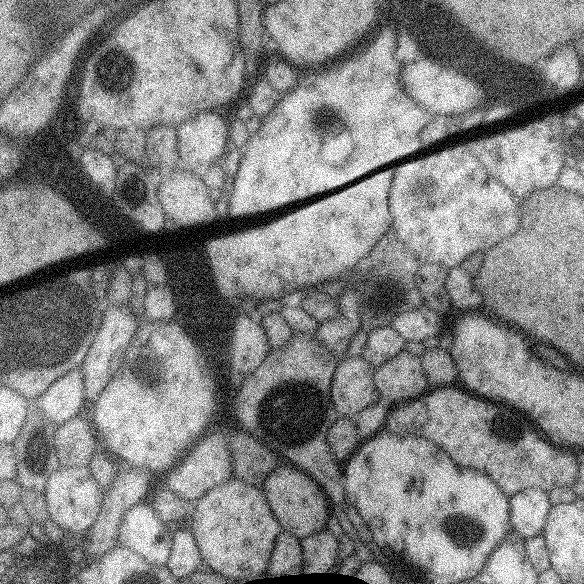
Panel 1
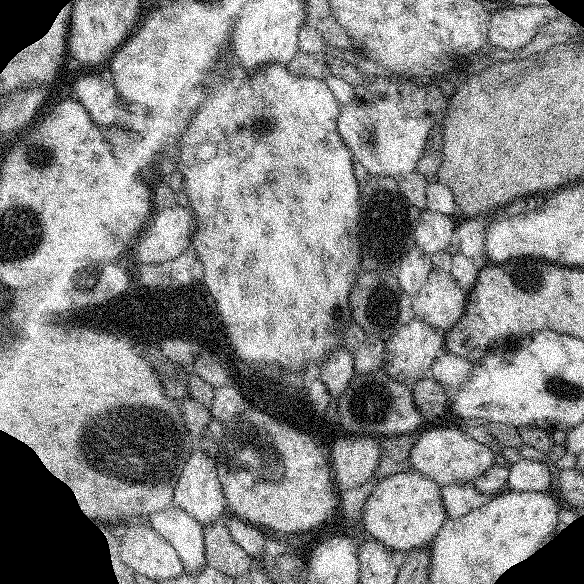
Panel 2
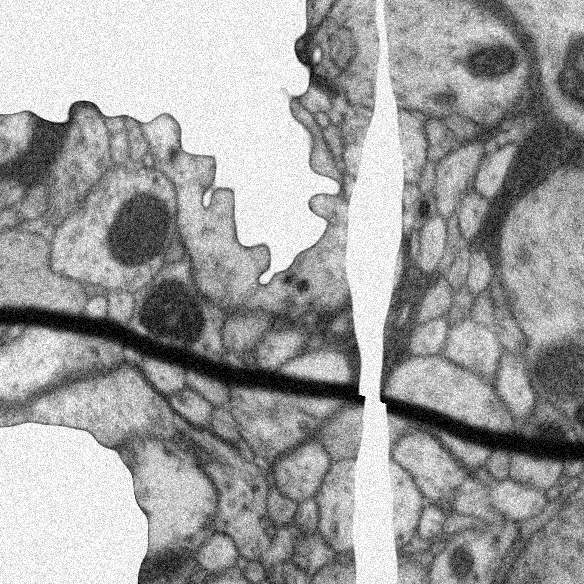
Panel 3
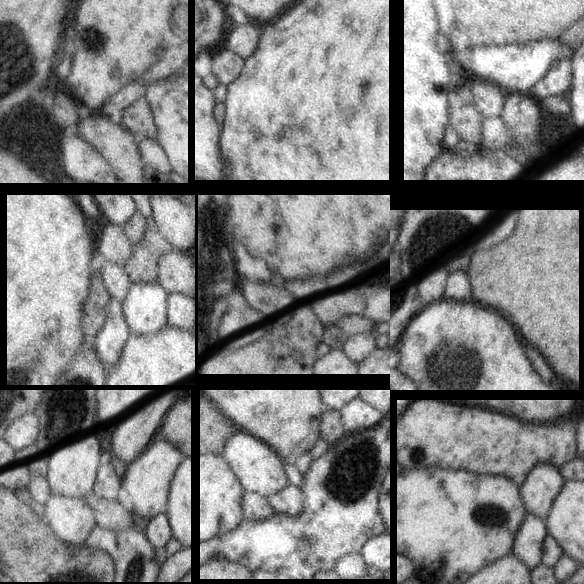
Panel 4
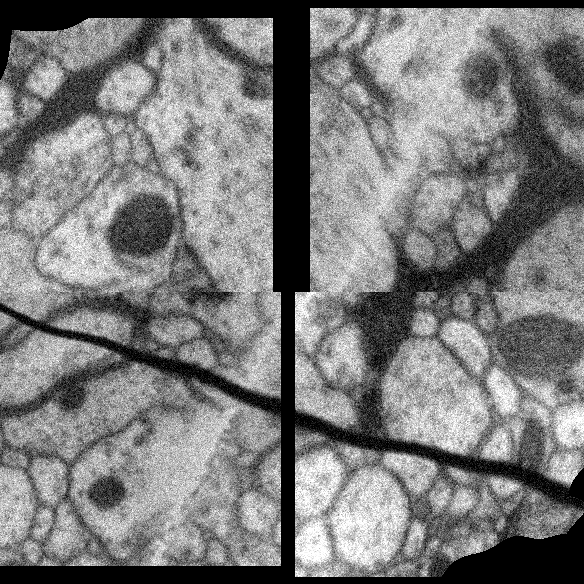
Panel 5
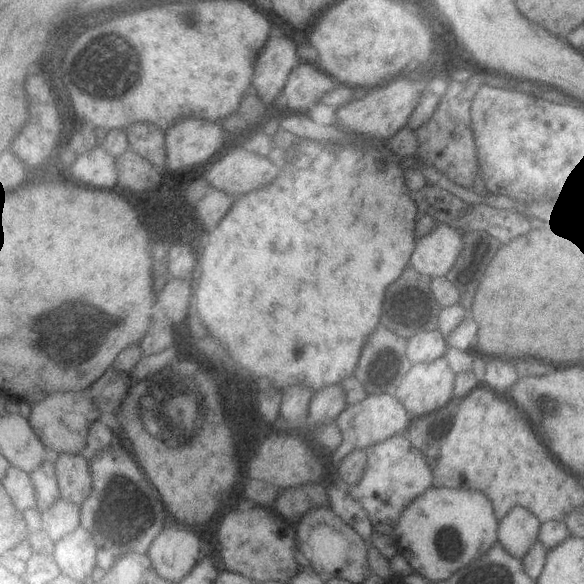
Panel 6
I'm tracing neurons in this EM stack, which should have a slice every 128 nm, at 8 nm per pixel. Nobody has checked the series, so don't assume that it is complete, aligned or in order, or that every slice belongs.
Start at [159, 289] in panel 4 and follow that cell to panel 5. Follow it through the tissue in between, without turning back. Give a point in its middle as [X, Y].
[462, 338]

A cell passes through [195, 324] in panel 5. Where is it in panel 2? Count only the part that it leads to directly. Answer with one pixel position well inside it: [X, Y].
[432, 233]

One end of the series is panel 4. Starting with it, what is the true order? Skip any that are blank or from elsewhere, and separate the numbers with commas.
4, 3, 5, 1, 2, 6

